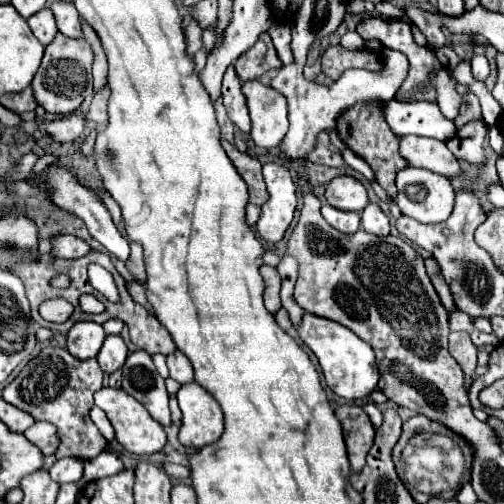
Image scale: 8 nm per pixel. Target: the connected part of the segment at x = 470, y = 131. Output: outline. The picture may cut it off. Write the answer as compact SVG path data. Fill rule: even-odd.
M473 120L465 124L449 142L449 150L455 154L457 160L467 160L469 164L483 166L485 164L485 152L483 152L483 142L485 142L485 122Z

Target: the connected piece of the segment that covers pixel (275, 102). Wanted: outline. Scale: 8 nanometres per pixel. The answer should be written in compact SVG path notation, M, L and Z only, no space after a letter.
M245 82L243 92L251 112L251 138L261 148L277 148L287 134L287 100L275 88L261 82Z

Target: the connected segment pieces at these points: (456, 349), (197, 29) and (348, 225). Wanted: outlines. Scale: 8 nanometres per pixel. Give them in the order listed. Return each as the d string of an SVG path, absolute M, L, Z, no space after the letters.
M451 332L449 334L449 352L459 362L465 374L465 388L469 390L473 384L473 370L477 366L477 348L473 346L469 334L465 332Z
M189 20L185 24L185 40L187 40L187 54L193 56L197 50L201 50L201 26L195 20Z
M325 204L321 208L321 212L323 212L323 218L343 234L355 234L359 230L359 214L357 212L343 212L329 204Z

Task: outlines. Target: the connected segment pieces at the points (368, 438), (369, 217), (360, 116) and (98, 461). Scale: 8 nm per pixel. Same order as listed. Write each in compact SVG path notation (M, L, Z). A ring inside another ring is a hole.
M341 404L337 406L335 414L343 426L351 470L359 472L365 466L365 456L373 446L373 436L375 436L373 424L365 414L365 410L357 404Z
M367 204L367 208L361 212L361 228L375 236L389 236L389 218L377 204Z
M357 104L357 108L351 108L349 112L345 112L337 124L337 130L341 134L341 138L345 140L345 144L353 150L355 146L355 154L361 156L375 172L377 182L381 184L381 188L395 198L395 172L399 172L401 168L407 166L407 162L401 158L399 154L399 136L395 136L391 132L391 128L385 124L385 118L381 116L381 104Z
M103 450L99 456L95 456L93 460L85 460L85 474L83 474L83 480L87 482L93 482L93 480L99 480L99 478L105 478L105 476L113 476L117 472L123 472L125 466L121 462L119 456L115 456L113 452L107 452Z

